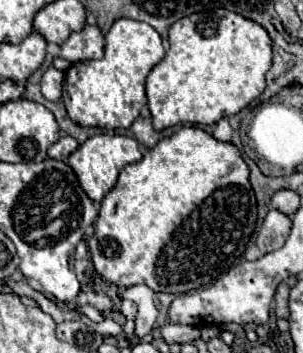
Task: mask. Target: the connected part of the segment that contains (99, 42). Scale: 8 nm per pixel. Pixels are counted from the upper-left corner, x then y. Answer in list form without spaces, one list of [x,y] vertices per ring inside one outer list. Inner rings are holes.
[[[85,26],[81,32],[73,32],[67,42],[61,44],[59,58],[69,62],[81,62],[91,58],[101,58],[105,48],[105,38],[97,26]]]

